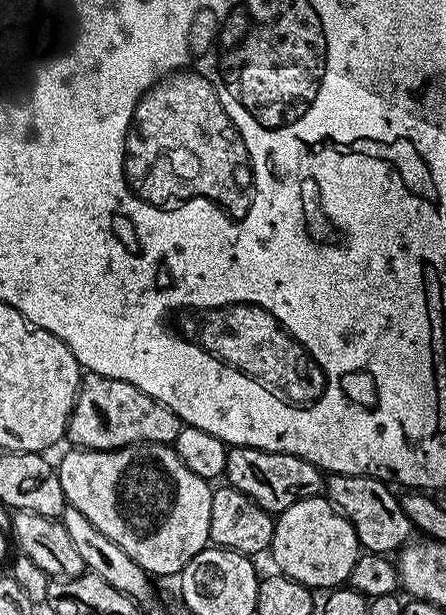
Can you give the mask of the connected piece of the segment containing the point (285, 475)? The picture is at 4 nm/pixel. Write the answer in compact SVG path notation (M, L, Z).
M235 446L227 452L224 481L243 492L259 508L280 512L304 498L316 498L323 490L323 474L317 467L294 454L268 454L250 446Z

